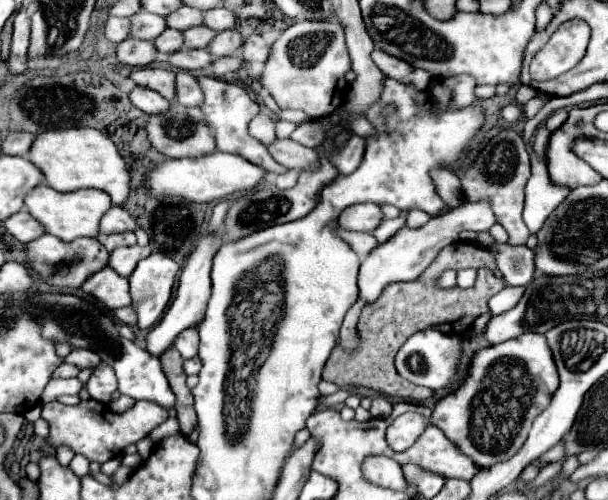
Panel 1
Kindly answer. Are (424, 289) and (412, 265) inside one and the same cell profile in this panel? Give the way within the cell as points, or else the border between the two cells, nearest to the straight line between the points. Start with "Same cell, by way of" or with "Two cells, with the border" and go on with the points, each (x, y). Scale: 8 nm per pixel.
Two cells, with the border (363, 306), (375, 303), (384, 292), (384, 289), (387, 289), (388, 285), (392, 283), (410, 282), (418, 279), (444, 247), (457, 243), (459, 240)

